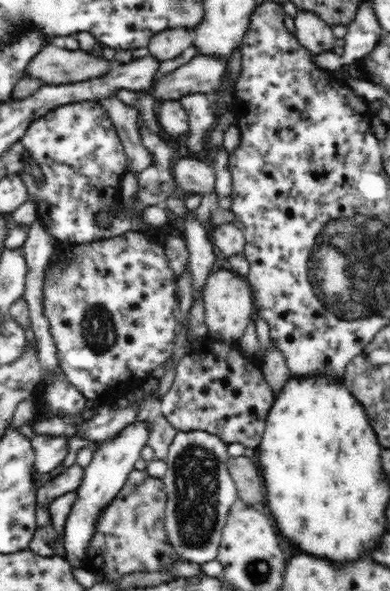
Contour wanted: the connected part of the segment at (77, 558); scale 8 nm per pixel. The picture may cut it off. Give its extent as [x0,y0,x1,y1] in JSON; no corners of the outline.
[64,419,151,569]

